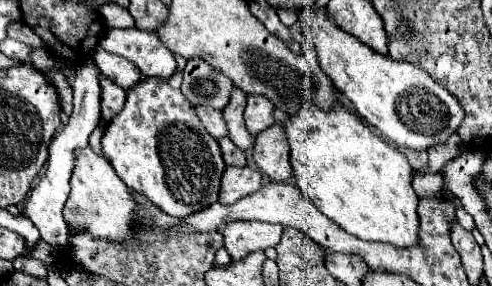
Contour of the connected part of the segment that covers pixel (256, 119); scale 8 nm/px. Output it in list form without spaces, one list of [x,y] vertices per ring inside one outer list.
[[[247,96],[247,106],[245,106],[245,124],[249,134],[257,136],[265,128],[275,124],[273,118],[273,102],[261,96]]]

